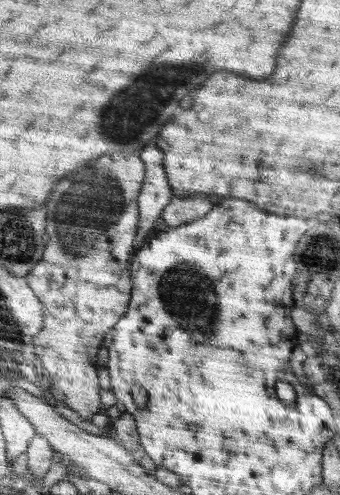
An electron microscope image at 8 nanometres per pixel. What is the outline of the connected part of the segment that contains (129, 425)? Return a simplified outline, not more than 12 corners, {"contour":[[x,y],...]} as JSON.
{"contour":[[127,412],[111,421],[110,429],[146,472],[159,466],[147,456],[136,422]]}

